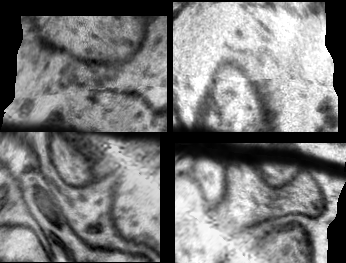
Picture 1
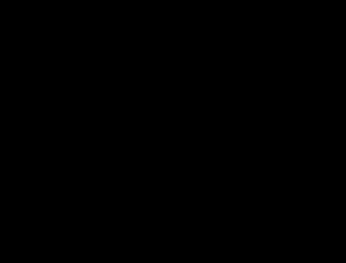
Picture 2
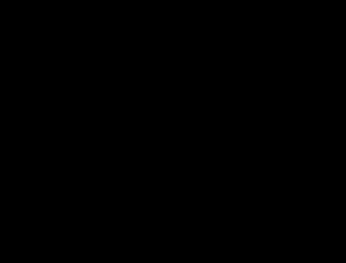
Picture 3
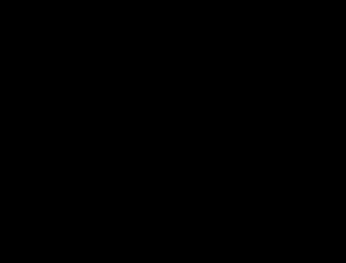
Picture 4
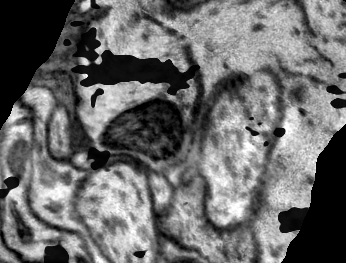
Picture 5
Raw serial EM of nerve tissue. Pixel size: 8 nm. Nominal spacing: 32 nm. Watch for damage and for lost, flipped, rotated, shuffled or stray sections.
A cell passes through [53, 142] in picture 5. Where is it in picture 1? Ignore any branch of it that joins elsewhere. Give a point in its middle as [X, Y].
[74, 167]

